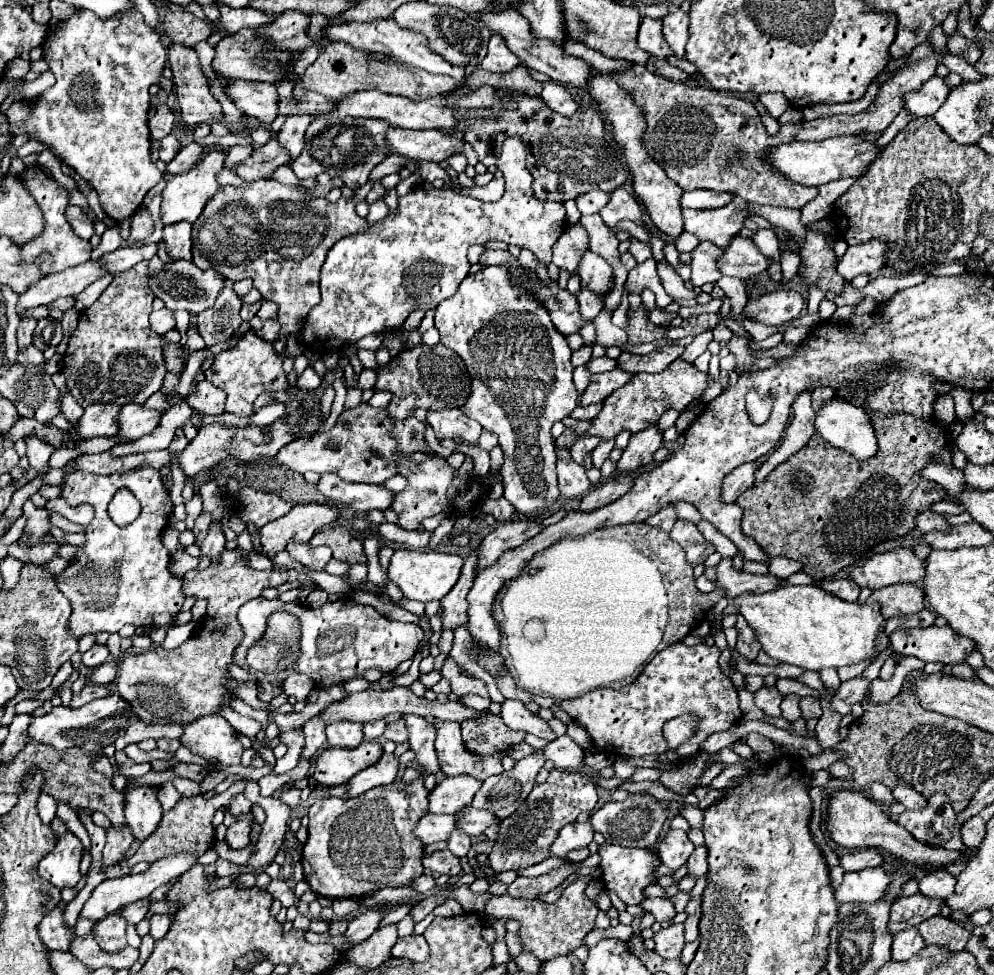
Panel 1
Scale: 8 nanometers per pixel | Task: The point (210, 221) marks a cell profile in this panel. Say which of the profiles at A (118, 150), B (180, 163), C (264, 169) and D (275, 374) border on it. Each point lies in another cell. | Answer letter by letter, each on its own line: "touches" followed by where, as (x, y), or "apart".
A: apart
B: apart
C: touches (259, 179)
D: touches (275, 351)

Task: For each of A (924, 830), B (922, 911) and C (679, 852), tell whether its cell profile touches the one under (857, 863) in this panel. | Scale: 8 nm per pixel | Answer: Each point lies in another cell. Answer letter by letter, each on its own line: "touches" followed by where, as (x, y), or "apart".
A: apart
B: apart
C: apart

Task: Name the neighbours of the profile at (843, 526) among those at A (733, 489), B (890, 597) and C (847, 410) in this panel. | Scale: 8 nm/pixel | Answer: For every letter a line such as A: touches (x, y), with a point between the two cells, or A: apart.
A: touches (744, 492)
B: apart
C: touches (848, 452)

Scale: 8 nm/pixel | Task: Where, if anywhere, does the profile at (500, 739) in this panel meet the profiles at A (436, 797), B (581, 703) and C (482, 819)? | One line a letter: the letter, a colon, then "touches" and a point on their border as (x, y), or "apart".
A: apart
B: apart
C: apart

